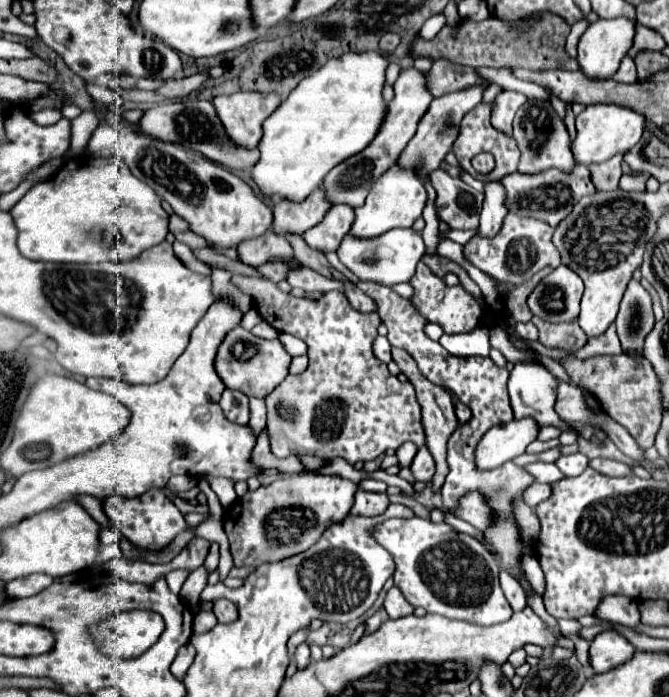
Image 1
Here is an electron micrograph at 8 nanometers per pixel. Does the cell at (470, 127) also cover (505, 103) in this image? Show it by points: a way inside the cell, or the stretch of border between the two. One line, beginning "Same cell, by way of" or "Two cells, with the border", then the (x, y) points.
Two cells, with the border (494, 101), (495, 108), (493, 109), (491, 117), (492, 124), (499, 131), (502, 131), (503, 133), (512, 134)

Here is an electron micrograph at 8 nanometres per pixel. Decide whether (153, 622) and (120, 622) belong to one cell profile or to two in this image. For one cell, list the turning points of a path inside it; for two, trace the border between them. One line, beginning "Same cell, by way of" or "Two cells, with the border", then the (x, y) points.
Same cell, by way of (137, 626)

